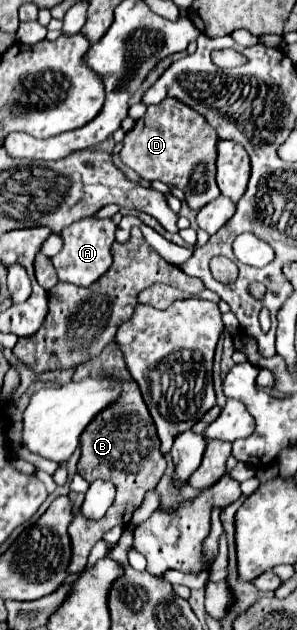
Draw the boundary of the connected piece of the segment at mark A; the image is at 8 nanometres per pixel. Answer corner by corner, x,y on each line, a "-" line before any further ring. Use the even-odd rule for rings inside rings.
96,215
84,217
84,219
76,221
74,225
68,225
66,229
62,229
58,233
62,237
62,249
54,257
50,257
52,265
56,267
56,273
58,273
60,281
88,287
102,273
106,273
110,263
112,263
110,245
114,241
114,231
116,231
116,225
114,225
112,219
100,219

